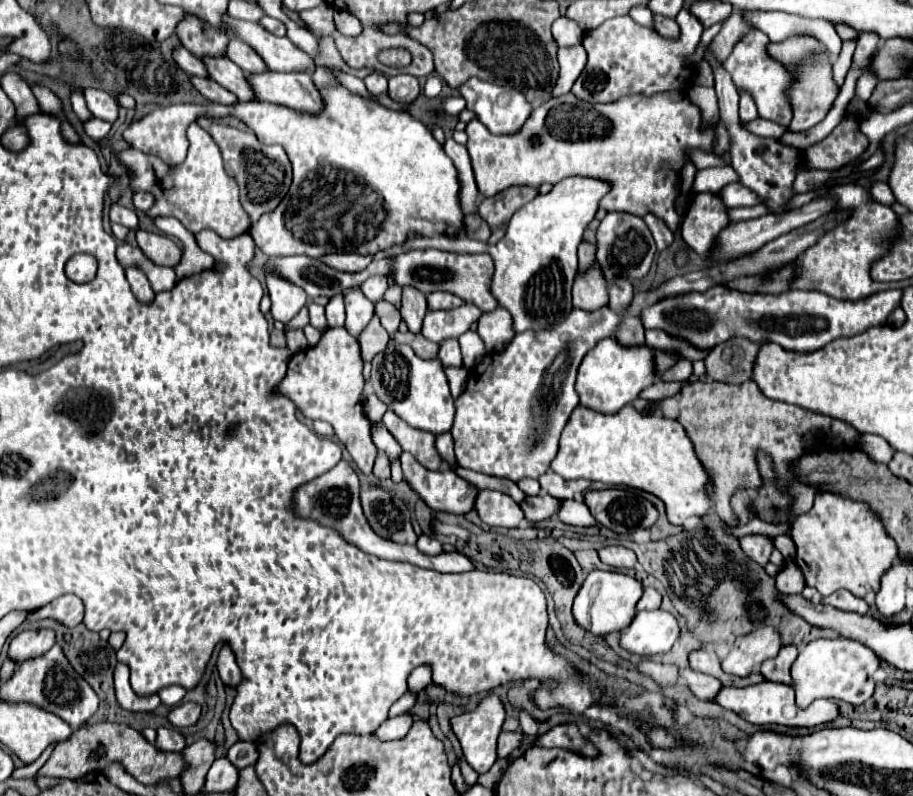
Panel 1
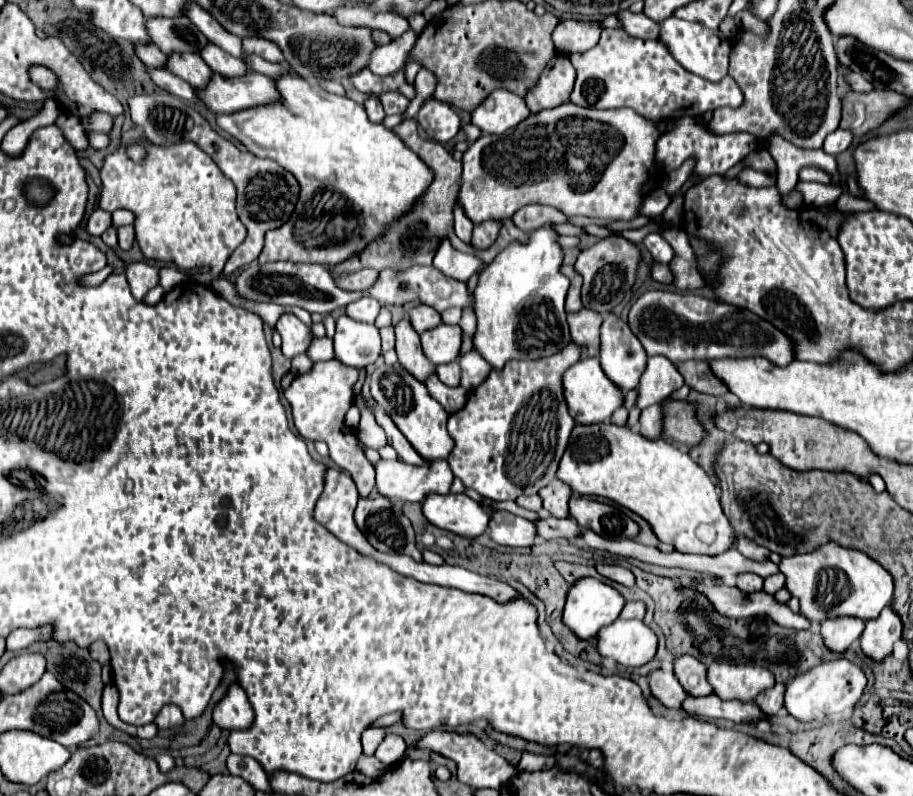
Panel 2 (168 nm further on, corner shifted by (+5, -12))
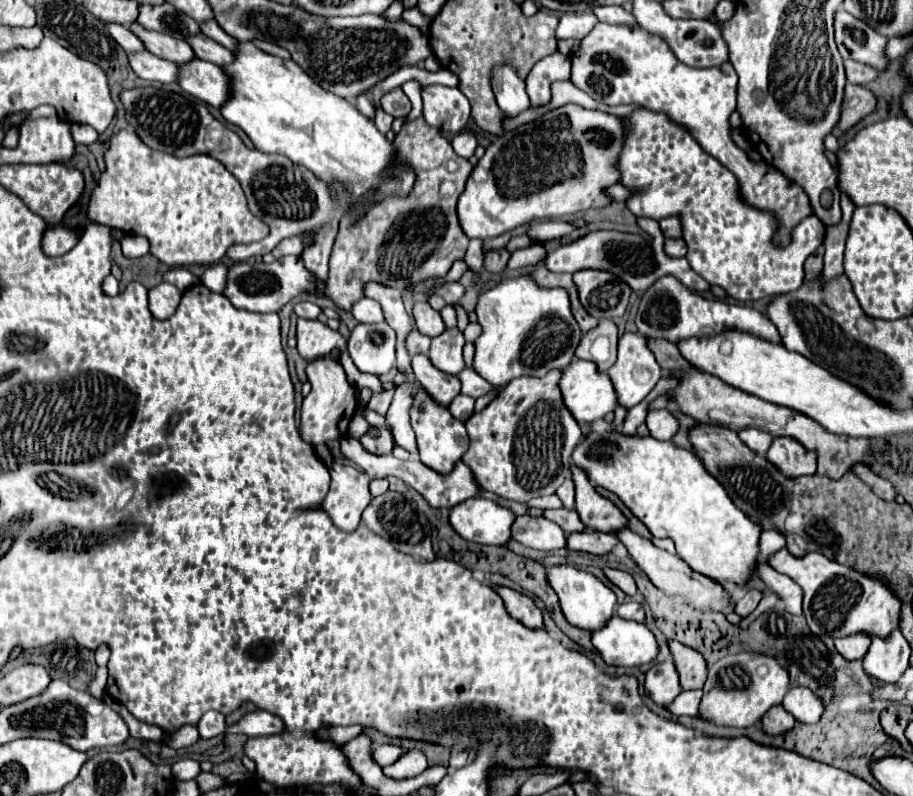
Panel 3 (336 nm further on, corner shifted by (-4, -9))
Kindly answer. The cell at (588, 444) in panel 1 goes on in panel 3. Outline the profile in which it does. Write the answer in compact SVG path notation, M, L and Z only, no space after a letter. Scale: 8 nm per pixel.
M606 430L604 434L590 432L582 438L576 446L572 460L578 468L582 468L594 486L602 486L614 492L630 510L632 514L648 526L652 536L660 538L674 538L678 556L696 572L702 572L720 584L732 580L742 584L752 574L760 552L758 552L758 538L762 528L754 524L734 502L728 498L726 490L718 484L718 480L706 472L702 460L694 456L694 452L684 450L672 442L662 442L652 436L628 436L618 430Z

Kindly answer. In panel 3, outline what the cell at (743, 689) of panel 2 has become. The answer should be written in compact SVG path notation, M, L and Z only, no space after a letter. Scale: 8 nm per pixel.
M740 652L734 656L724 656L708 670L708 680L704 684L704 696L700 704L700 716L716 724L726 726L754 726L760 722L764 712L782 702L788 686L786 670L772 658L762 654Z

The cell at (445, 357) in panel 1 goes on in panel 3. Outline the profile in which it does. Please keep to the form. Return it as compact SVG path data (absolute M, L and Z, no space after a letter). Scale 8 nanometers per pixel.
M464 368L458 374L458 380L462 384L462 390L460 392L462 394L468 394L468 396L474 396L474 398L478 398L478 396L486 394L488 390L492 390L492 386L478 372L474 372L474 368Z

